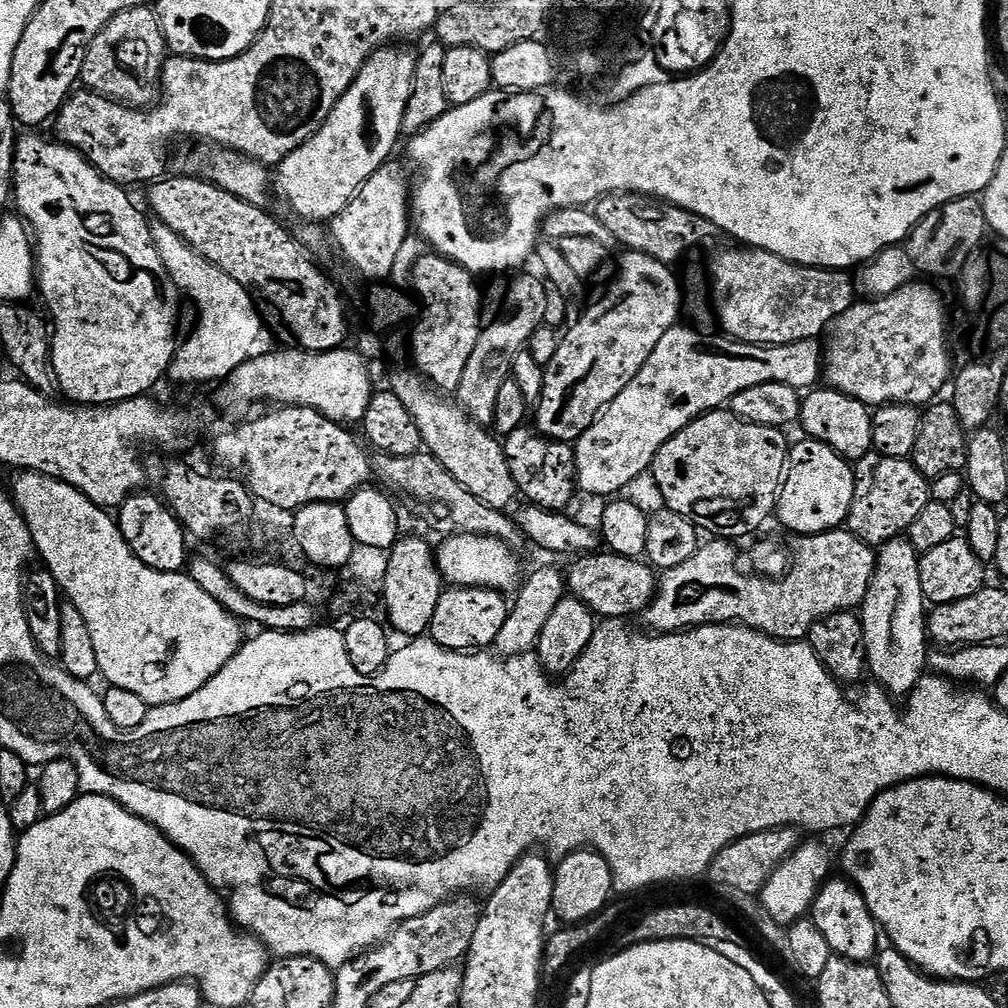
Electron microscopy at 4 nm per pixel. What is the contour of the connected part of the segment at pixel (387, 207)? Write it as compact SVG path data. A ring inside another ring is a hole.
M389 162L370 174L366 182L354 194L354 198L339 212L330 224L330 236L336 239L340 252L364 276L373 276L380 282L383 276L393 275L395 255L401 249L402 242L406 241L410 233L410 184L408 176L395 162Z

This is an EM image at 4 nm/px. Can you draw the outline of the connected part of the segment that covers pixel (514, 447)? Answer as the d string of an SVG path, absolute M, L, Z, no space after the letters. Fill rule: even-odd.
M521 426L503 437L502 443L517 493L523 499L525 496L528 504L536 504L539 508L551 512L564 512L572 500L572 495L577 495L578 492L575 447L562 440L549 440L528 426Z

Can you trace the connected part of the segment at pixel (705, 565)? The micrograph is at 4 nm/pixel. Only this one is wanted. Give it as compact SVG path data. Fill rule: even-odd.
M847 530L823 532L817 536L801 536L793 541L790 548L794 553L794 559L788 571L779 578L765 578L749 574L747 571L739 572L736 569L736 548L732 545L735 543L727 539L712 538L701 543L696 549L694 558L682 562L682 566L667 569L659 577L656 596L648 609L643 612L642 620L645 620L652 627L649 629L656 634L682 632L701 624L735 624L753 628L763 636L772 637L773 640L800 642L807 637L814 622L830 614L859 609L874 578L877 549L862 542L853 532Z

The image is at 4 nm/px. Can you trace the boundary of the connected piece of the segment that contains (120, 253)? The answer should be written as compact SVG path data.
M21 135L16 142L16 161L12 171L12 186L14 189L14 208L22 217L25 225L34 237L34 255L36 258L36 275L38 277L38 296L44 299L48 307L47 315L52 315L54 335L50 340L50 368L54 373L55 383L61 388L67 399L76 406L91 406L93 404L117 404L123 400L133 400L135 396L151 393L151 388L167 373L172 359L176 356L178 339L176 340L176 323L180 320L180 300L182 293L176 283L168 277L166 266L162 266L162 258L156 249L152 237L152 224L149 217L139 212L132 205L121 185L110 182L101 176L100 171L80 152L68 148L55 139L43 140L40 136Z

